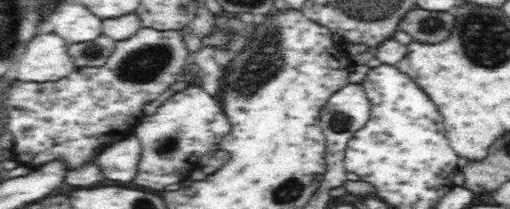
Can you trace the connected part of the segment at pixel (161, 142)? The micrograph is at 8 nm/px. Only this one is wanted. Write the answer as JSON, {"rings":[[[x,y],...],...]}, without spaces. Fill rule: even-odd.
{"rings":[[[200,85],[187,87],[182,92],[177,92],[163,102],[152,115],[143,117],[136,126],[134,136],[141,144],[141,157],[134,176],[134,185],[144,189],[166,189],[168,185],[176,185],[179,181],[188,178],[203,155],[208,154],[213,145],[219,145],[220,140],[230,131],[228,119],[224,113],[222,102],[212,98],[204,92]]]}

